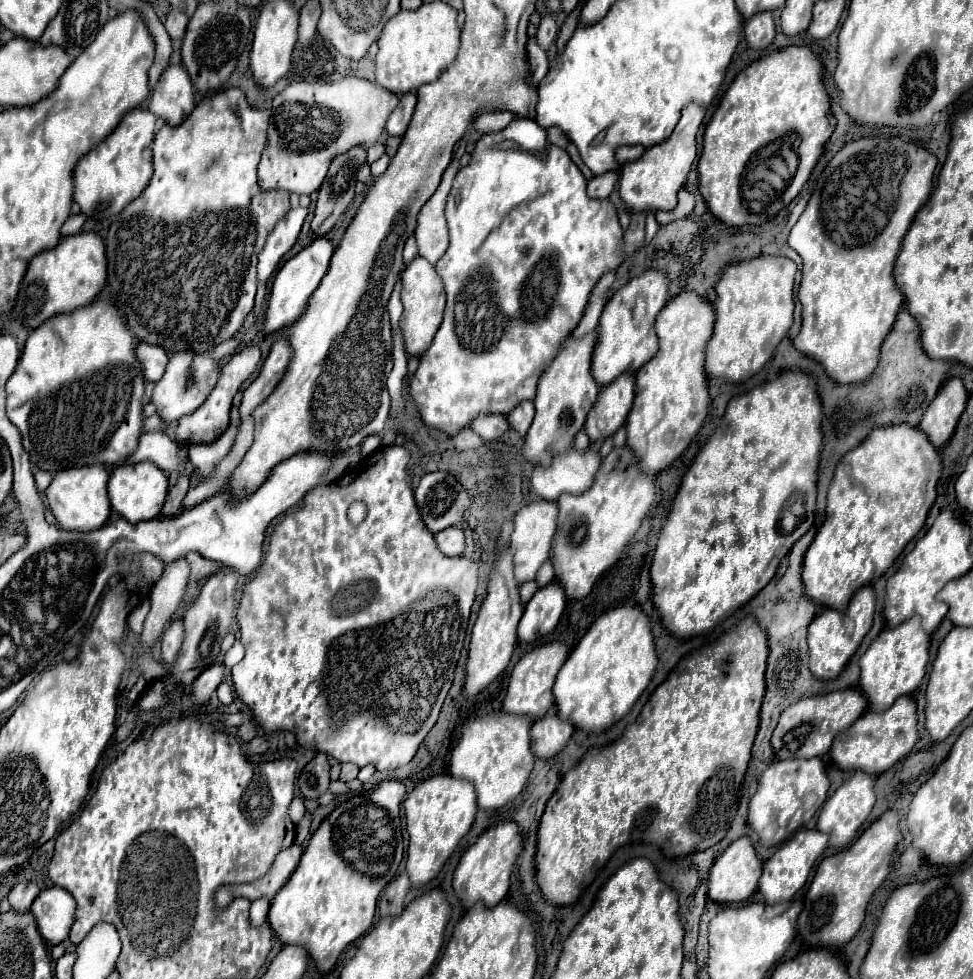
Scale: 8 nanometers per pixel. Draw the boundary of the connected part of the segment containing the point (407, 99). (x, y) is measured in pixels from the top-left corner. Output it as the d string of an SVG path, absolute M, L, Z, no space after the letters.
M406 93L400 97L398 107L392 111L390 119L386 121L386 133L392 137L402 137L410 125L412 113L414 113L414 93Z

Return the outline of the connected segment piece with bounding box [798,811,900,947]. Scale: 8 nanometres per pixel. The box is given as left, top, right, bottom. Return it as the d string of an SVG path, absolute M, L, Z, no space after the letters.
M886 811L848 849L826 857L808 887L804 911L798 917L798 931L808 945L846 945L860 929L866 905L874 891L890 875L896 845L900 843L898 813Z

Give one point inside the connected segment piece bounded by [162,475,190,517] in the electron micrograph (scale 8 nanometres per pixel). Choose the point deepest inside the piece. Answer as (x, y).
(176, 494)

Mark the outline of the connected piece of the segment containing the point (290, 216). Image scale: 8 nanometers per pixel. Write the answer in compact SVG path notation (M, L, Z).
M304 207L290 209L286 213L286 217L280 219L276 223L276 227L272 229L272 233L268 235L266 245L258 257L258 279L262 283L266 283L270 279L270 275L276 271L282 255L286 255L292 249L292 245L296 243L306 215L308 215L308 209L304 209Z

